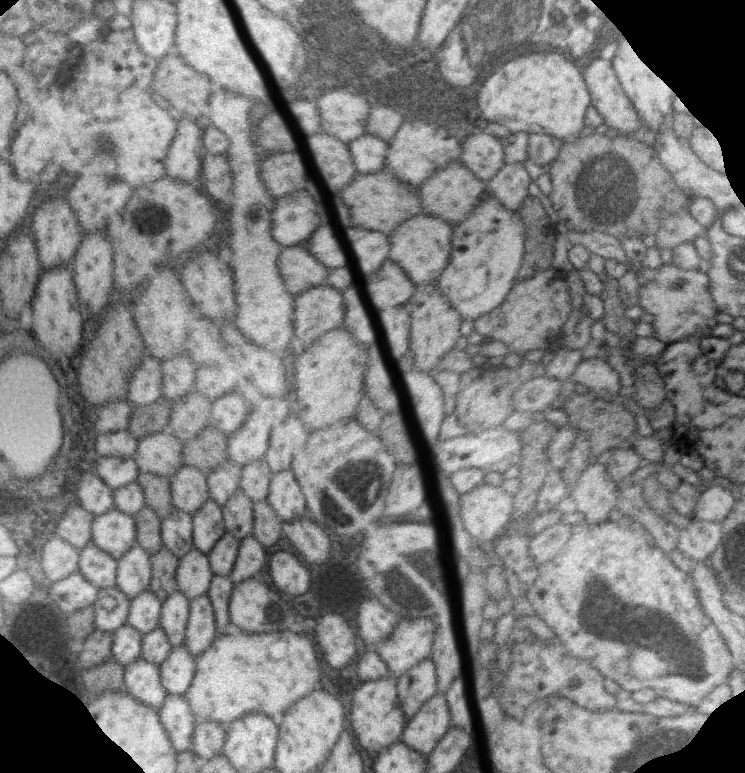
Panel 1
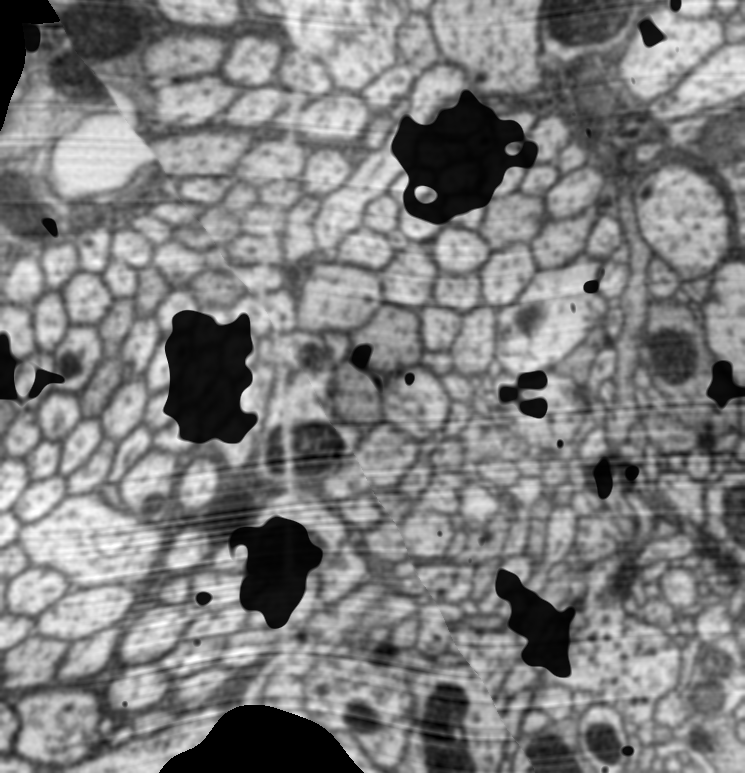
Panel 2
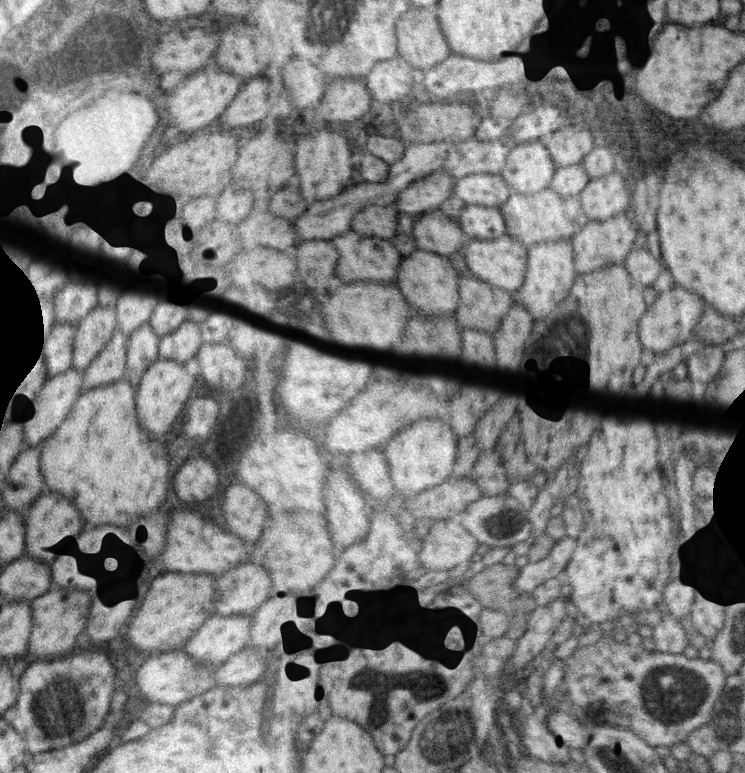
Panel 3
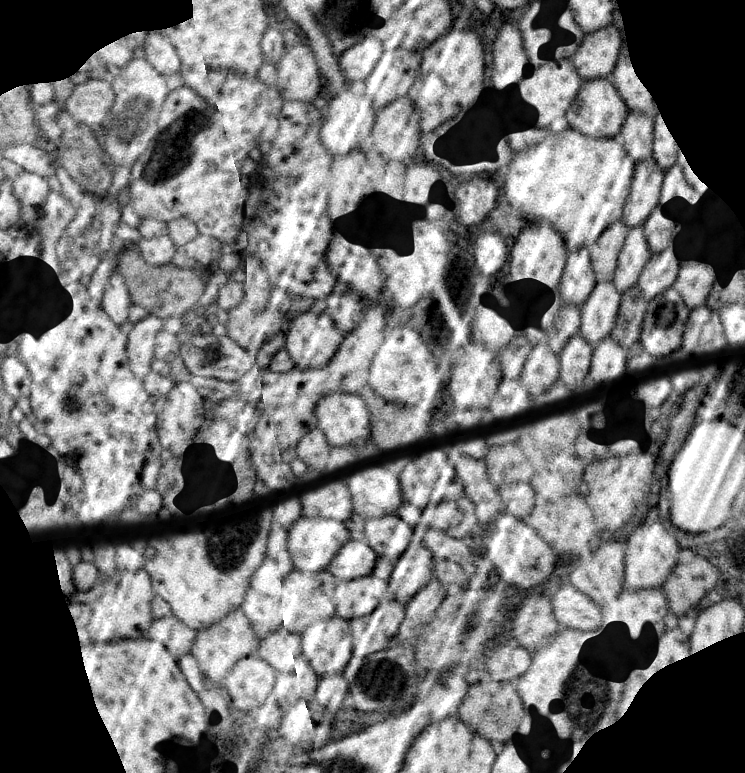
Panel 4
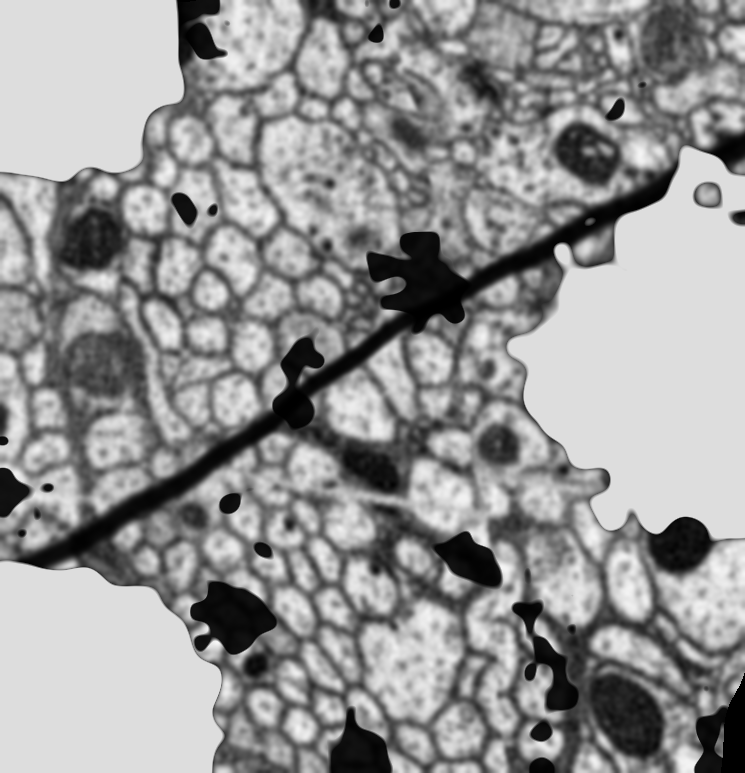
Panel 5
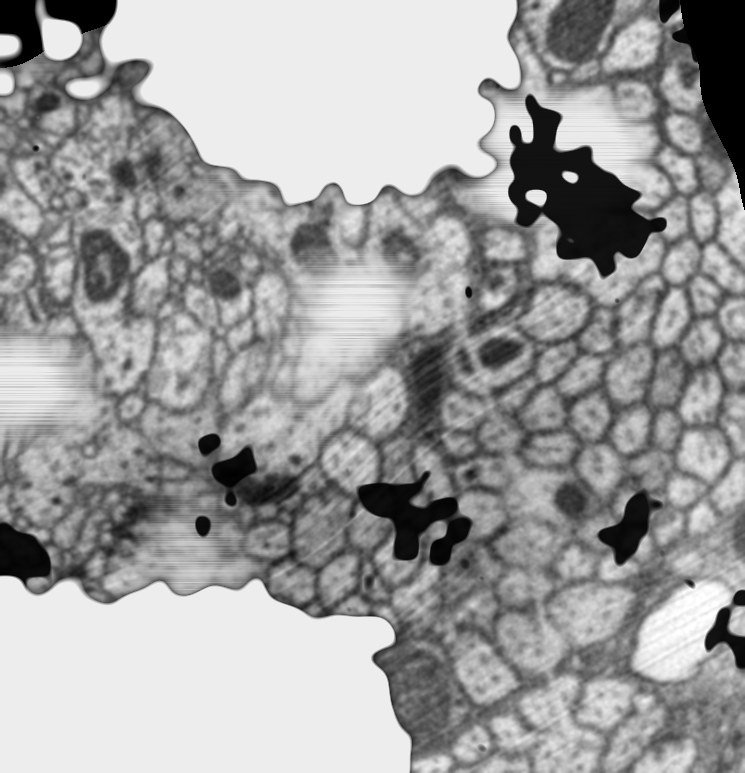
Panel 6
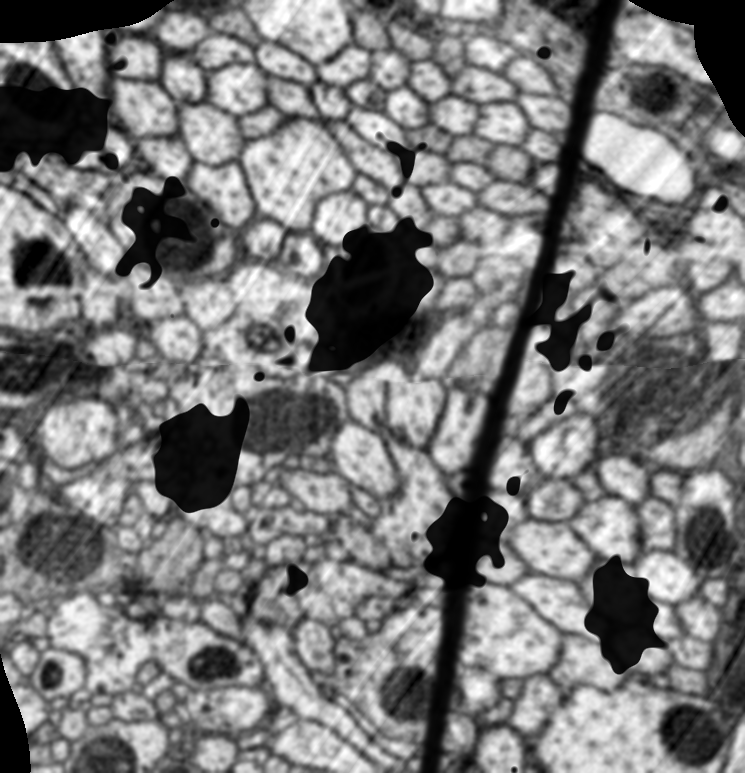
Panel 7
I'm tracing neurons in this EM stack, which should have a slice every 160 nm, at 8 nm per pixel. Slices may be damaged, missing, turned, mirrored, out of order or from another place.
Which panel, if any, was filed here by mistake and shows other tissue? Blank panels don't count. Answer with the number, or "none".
none

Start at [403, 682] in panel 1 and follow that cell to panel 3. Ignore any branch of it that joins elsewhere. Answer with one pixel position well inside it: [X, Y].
[241, 592]

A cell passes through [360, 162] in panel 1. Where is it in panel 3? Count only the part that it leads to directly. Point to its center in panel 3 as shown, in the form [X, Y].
[570, 181]

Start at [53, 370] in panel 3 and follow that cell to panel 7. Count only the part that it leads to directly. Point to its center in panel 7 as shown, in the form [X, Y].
[364, 93]

